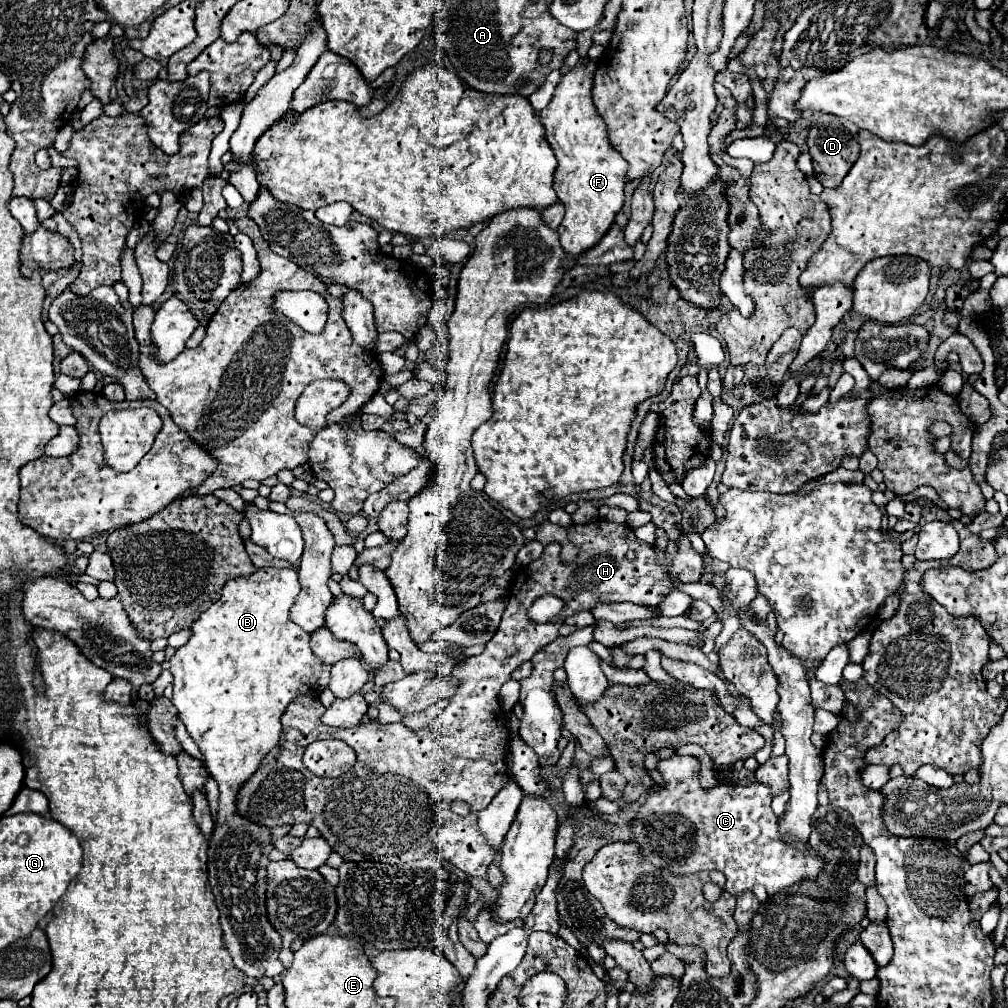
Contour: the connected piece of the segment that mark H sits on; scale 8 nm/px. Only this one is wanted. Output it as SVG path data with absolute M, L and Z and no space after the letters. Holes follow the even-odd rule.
M608 523L572 525L568 531L568 539L570 543L582 547L582 557L574 565L566 567L560 561L560 545L550 543L548 547L544 547L542 557L526 565L524 571L516 575L510 587L512 597L508 597L506 611L502 615L502 623L496 635L486 643L486 649L480 655L474 655L468 661L458 663L454 667L452 675L454 679L458 679L458 689L456 689L456 695L448 703L450 709L444 709L426 729L412 731L402 723L380 725L376 721L362 723L360 727L352 727L352 729L332 729L320 721L320 717L324 715L324 707L318 697L296 697L296 701L292 701L282 715L280 745L274 747L264 757L264 763L260 763L260 769L248 779L248 783L240 787L238 797L236 797L236 813L268 829L282 827L282 825L296 825L296 823L314 825L320 831L320 835L332 845L332 849L340 853L344 861L384 861L390 865L402 865L402 863L418 861L426 857L428 853L436 851L446 861L462 869L466 875L486 879L486 867L494 861L494 855L478 831L476 813L488 807L492 797L496 797L496 793L508 781L508 767L506 767L508 729L506 729L506 718L504 713L502 714L502 707L498 701L498 691L510 679L516 667L520 667L524 661L530 661L532 655L540 647L554 641L550 639L552 629L534 625L526 617L526 609L532 605L536 597L544 593L562 597L568 603L568 615L574 615L580 611L592 611L600 603L616 603L616 601L630 601L636 605L654 607L668 595L674 579L682 583L700 581L700 573L702 573L702 555L694 551L686 535L678 543L678 557L666 555L670 563L668 567L664 563L658 563L656 549L652 545L638 541L634 533L624 525L616 525L616 527ZM318 739L340 739L348 743L350 747L354 747L358 755L356 765L346 775L336 777L336 779L322 779L322 777L312 775L302 765L302 753L306 745ZM458 799L470 805L470 815L462 817L452 811L452 803Z

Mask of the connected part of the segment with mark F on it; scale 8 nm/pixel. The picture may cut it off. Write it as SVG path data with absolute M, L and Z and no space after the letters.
M580 57L578 63L560 77L552 101L540 111L546 139L558 159L554 191L566 207L558 233L568 257L584 253L604 237L616 213L624 205L624 185L628 181L628 163L608 141L608 127L600 113L596 113L596 105L592 101L592 73L596 73L596 59Z

